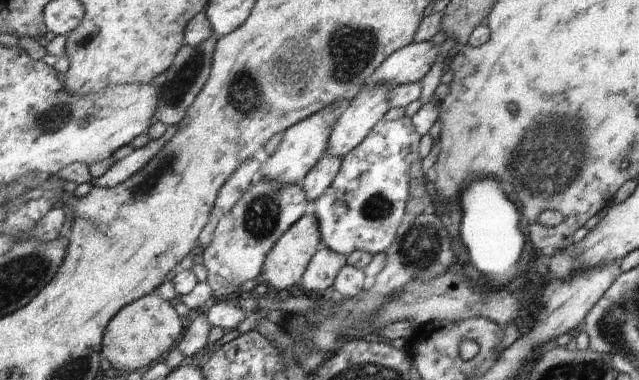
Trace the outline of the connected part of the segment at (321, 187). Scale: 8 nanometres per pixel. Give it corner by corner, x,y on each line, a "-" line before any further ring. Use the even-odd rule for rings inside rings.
325,155
305,177
300,185
304,188
310,205
333,184
342,167
343,158

